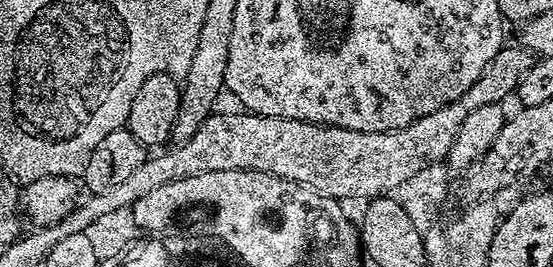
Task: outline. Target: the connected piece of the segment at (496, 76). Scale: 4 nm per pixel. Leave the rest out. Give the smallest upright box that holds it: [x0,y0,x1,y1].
[58,45,534,238]

